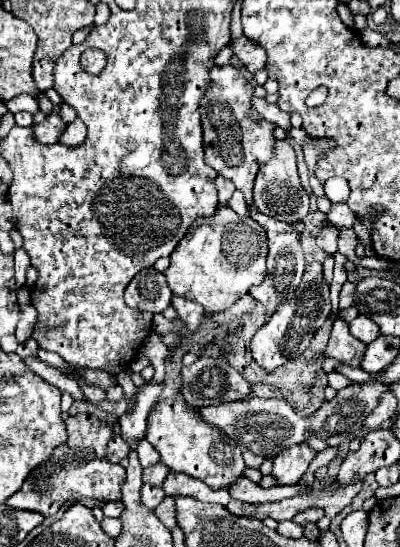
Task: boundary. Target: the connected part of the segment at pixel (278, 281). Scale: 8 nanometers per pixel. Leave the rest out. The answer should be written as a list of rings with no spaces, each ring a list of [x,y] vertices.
[[[248,207],[248,211],[250,211],[250,217],[252,217],[256,223],[260,223],[260,225],[264,227],[266,235],[268,235],[268,259],[266,259],[268,271],[266,271],[264,281],[262,281],[260,285],[254,285],[254,287],[250,289],[250,295],[252,295],[256,301],[260,301],[260,303],[266,307],[268,315],[270,315],[270,313],[276,311],[276,305],[278,305],[278,303],[290,301],[290,299],[294,297],[294,291],[296,291],[296,287],[298,287],[298,283],[300,283],[300,279],[302,279],[304,265],[306,265],[304,253],[302,253],[302,233],[298,233],[298,231],[294,229],[294,225],[280,223],[280,221],[276,221],[276,219],[272,219],[272,217],[266,217],[266,215],[262,215],[258,209],[254,209],[254,207]]]

